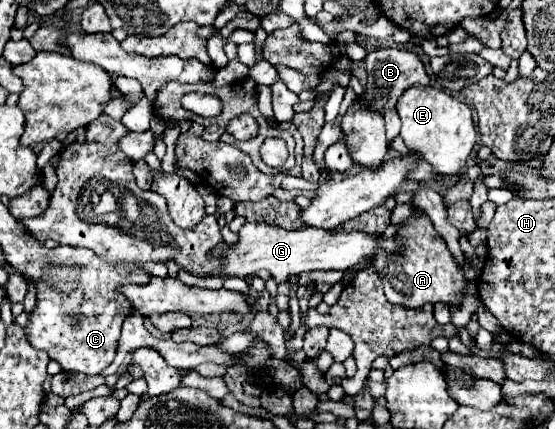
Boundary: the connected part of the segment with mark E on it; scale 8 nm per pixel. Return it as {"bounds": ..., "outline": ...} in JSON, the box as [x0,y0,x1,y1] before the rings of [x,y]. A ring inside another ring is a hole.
{"bounds":[396,85,478,175],"outline":[[[414,85],[402,93],[396,103],[396,111],[402,121],[400,137],[412,153],[428,161],[432,165],[432,171],[438,175],[462,173],[478,139],[478,131],[472,121],[472,111],[466,103],[454,99],[442,89]]]}

